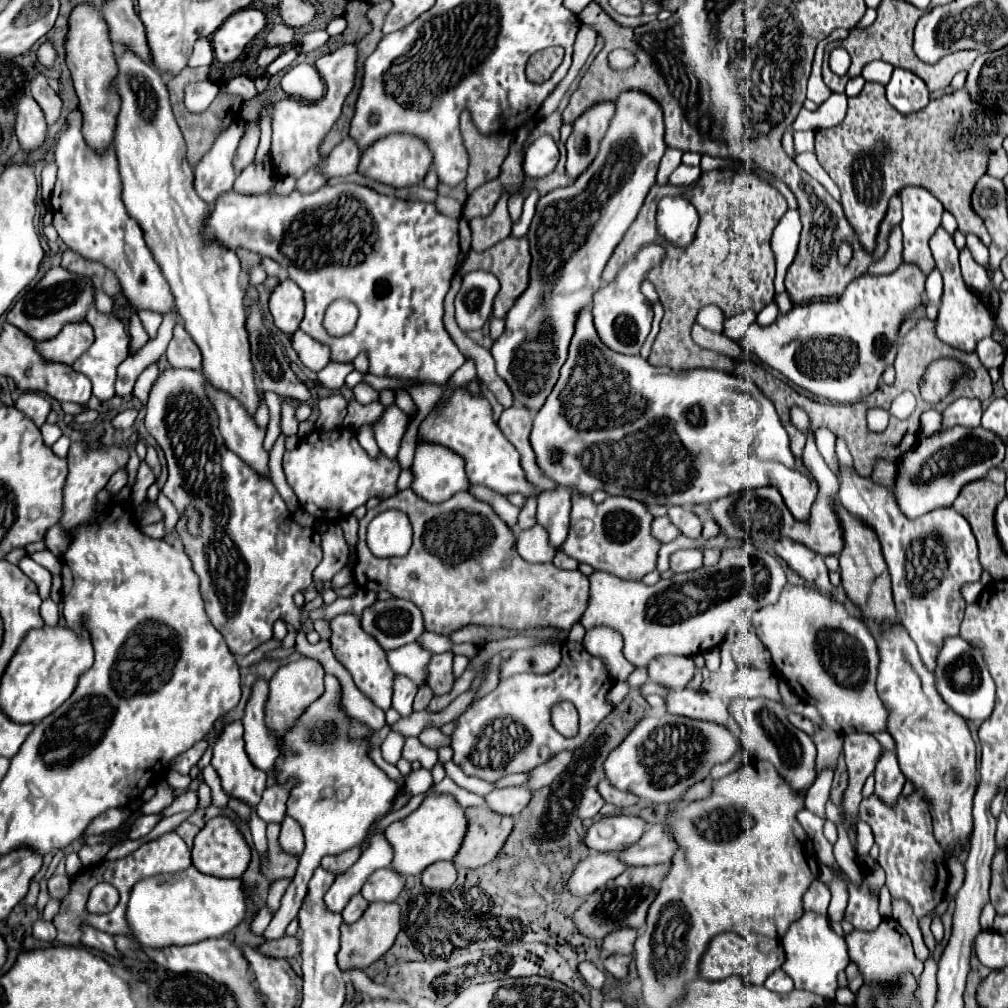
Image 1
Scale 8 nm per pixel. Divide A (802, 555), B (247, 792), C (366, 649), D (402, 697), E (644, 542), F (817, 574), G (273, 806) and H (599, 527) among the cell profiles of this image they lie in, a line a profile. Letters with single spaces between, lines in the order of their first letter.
A F
B
C
D
E H
G

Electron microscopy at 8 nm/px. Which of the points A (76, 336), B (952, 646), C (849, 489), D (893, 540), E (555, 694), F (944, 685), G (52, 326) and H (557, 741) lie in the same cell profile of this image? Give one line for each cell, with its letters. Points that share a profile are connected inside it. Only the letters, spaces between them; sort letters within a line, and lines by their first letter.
A
B F
C D
E H
G

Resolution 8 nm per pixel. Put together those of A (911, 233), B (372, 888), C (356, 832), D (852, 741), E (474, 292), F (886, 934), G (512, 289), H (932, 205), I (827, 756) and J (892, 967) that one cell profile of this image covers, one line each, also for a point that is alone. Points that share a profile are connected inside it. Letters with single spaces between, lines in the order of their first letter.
A H
B
C
D
E
F J
G
I

